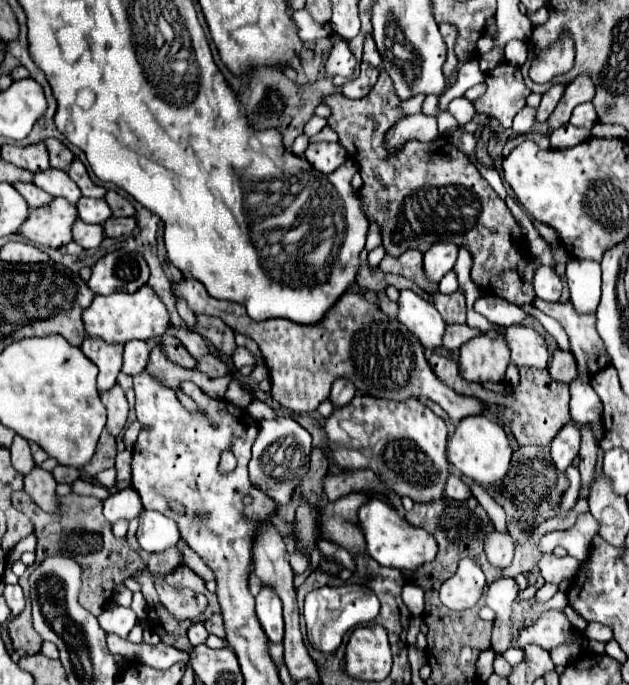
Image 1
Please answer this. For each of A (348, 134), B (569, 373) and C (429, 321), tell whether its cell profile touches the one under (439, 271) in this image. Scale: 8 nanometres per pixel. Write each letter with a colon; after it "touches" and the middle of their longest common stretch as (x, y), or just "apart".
A: touches (439, 241)
B: apart
C: apart

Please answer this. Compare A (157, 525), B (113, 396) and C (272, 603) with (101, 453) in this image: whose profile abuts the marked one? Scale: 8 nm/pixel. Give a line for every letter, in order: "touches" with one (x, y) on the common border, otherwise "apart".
A: apart
B: touches (109, 431)
C: apart

